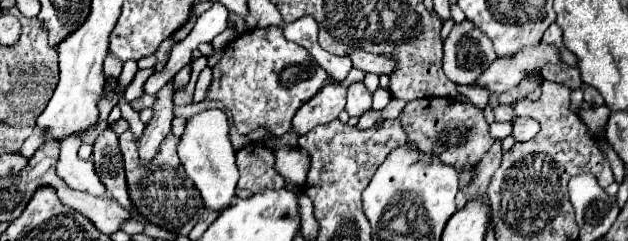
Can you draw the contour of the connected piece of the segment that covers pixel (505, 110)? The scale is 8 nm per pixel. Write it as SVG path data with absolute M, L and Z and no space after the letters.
M493 100L493 112L495 112L497 122L511 122L511 118L513 118L511 106L499 106L497 100Z

